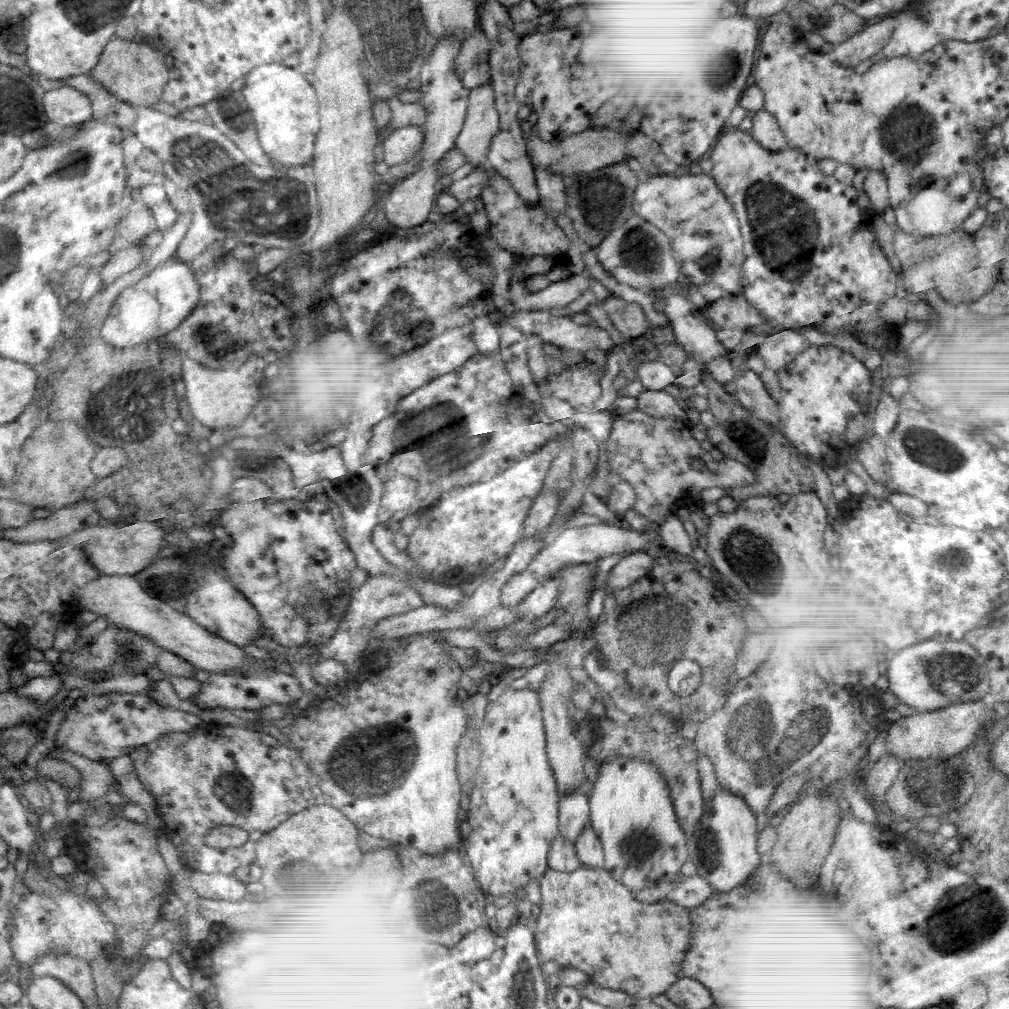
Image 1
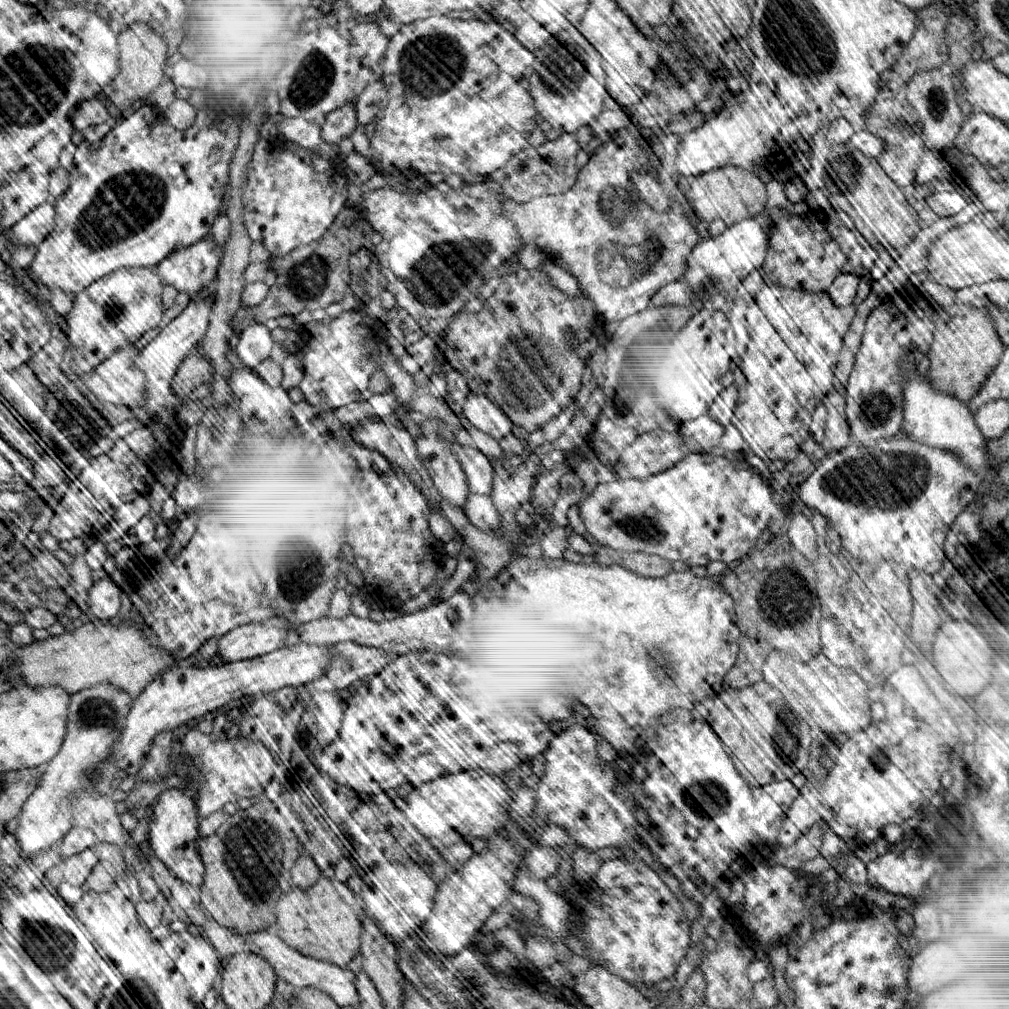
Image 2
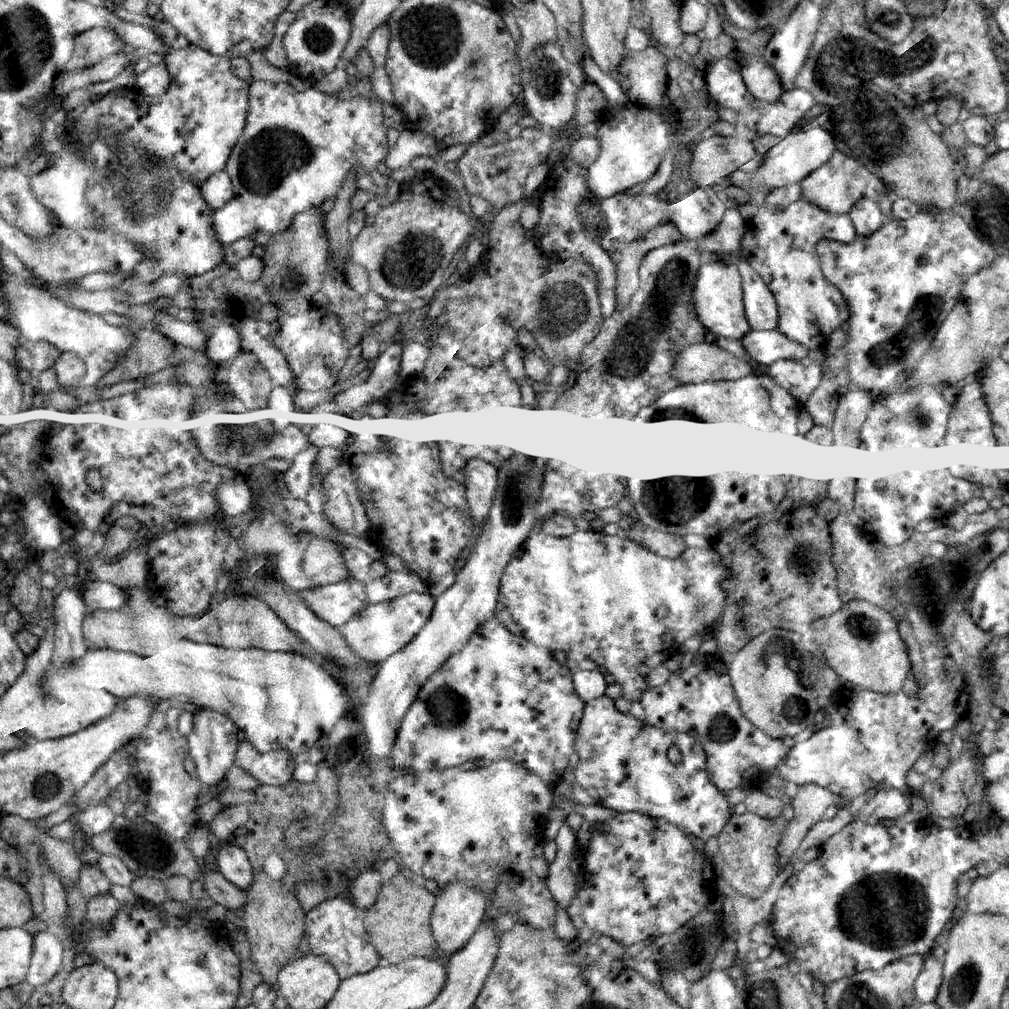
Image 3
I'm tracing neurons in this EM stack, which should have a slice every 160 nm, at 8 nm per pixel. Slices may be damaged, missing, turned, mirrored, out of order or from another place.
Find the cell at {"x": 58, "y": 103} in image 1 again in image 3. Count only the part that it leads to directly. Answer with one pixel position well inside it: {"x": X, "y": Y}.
{"x": 46, "y": 962}

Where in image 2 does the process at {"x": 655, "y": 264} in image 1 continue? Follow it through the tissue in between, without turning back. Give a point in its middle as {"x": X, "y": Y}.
{"x": 119, "y": 380}

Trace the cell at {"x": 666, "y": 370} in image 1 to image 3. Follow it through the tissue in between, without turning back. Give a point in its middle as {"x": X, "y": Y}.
{"x": 224, "y": 344}

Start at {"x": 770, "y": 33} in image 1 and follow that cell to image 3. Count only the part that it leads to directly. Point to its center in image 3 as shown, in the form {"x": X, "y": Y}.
{"x": 19, "y": 26}

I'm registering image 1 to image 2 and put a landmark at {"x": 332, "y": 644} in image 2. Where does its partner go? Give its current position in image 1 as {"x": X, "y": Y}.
{"x": 370, "y": 472}

